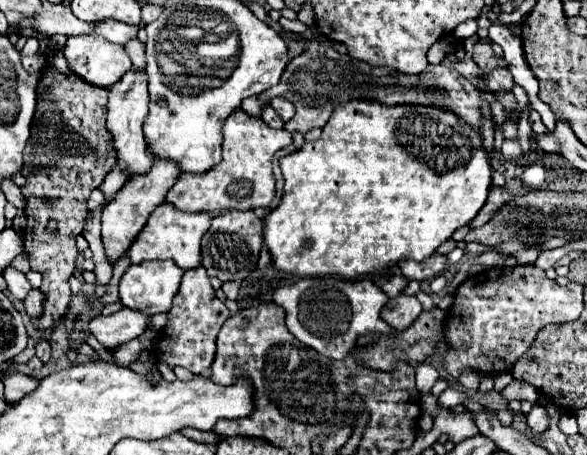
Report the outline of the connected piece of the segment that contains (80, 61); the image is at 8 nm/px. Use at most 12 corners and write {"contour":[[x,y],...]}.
{"contour":[[70,37],[64,57],[76,75],[114,85],[132,67],[124,45]]}

